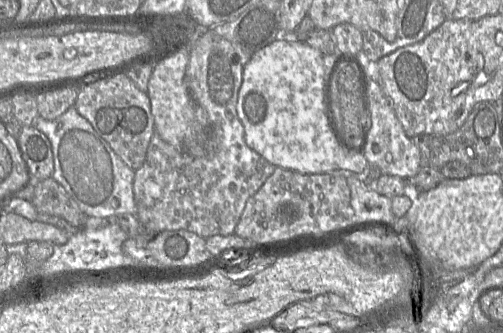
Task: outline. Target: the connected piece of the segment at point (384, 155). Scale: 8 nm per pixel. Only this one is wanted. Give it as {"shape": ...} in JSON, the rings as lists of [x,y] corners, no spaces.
{"shape":[[[363,51],[358,57],[364,68],[364,79],[369,108],[369,128],[367,129],[363,154],[370,166],[378,167],[382,173],[399,176],[404,180],[415,176],[420,170],[423,160],[419,148],[404,131],[396,116],[395,110],[377,80],[379,68],[377,62],[369,60]]]}

